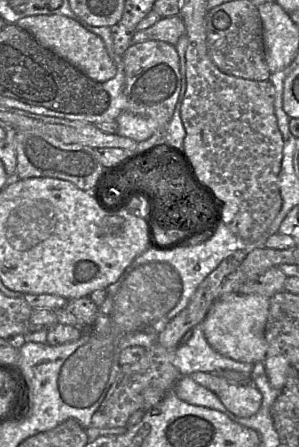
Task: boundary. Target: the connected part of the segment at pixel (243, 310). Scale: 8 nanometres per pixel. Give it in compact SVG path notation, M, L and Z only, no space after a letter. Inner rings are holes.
M260 294L220 295L206 314L202 328L209 345L218 353L244 363L264 362L268 352L265 329L270 297Z

